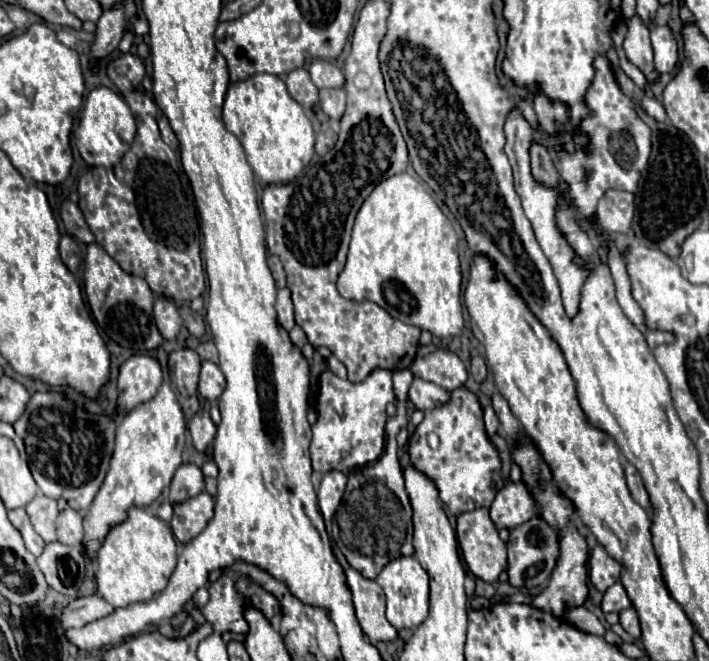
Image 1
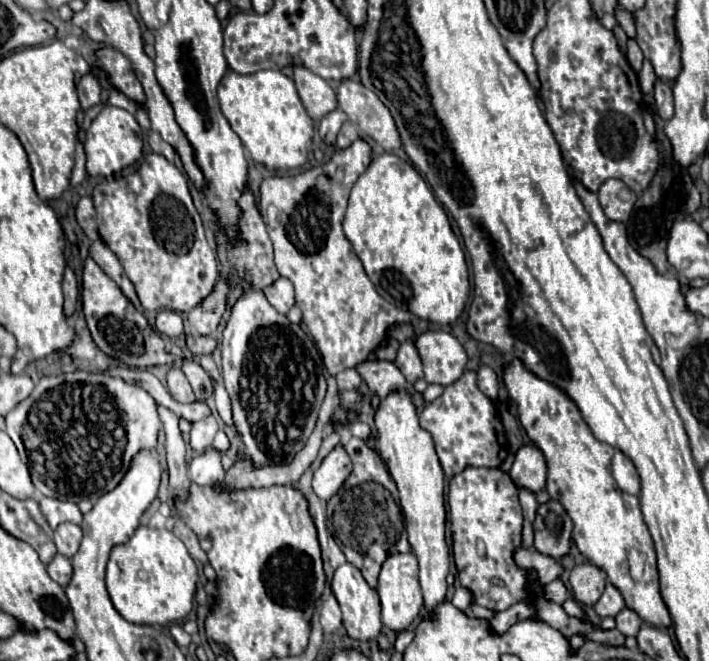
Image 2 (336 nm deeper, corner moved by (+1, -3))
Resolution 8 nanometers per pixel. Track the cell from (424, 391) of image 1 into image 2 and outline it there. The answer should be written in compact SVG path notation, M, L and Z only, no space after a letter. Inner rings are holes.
M379 359L365 361L365 363L357 365L357 371L363 377L363 381L369 385L369 389L373 393L377 393L381 399L385 399L387 395L391 395L395 391L409 389L407 379L391 361L379 361Z

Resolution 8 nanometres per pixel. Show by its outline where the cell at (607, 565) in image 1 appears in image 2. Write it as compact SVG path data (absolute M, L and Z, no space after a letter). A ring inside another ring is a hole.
M581 563L571 569L569 583L573 589L573 597L581 605L595 605L599 601L599 595L605 587L605 571L595 567L593 563Z

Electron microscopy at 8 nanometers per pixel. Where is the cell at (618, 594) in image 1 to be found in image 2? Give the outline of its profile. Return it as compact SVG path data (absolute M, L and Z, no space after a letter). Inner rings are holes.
M607 583L601 599L595 603L595 611L597 615L603 619L603 617L615 617L619 611L625 609L625 601L621 597L621 593L611 585Z

